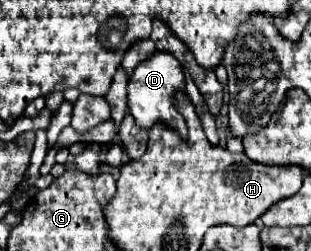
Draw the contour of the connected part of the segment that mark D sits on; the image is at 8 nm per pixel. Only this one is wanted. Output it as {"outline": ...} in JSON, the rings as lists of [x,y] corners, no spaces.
{"outline":[[[154,51],[148,59],[138,63],[134,73],[128,79],[128,97],[126,97],[128,109],[132,117],[136,119],[138,127],[150,129],[154,123],[164,121],[176,131],[180,131],[182,137],[186,137],[184,119],[178,115],[174,107],[174,93],[178,89],[184,89],[184,69],[178,63],[178,59],[174,59],[174,55],[170,55],[168,51]]]}

